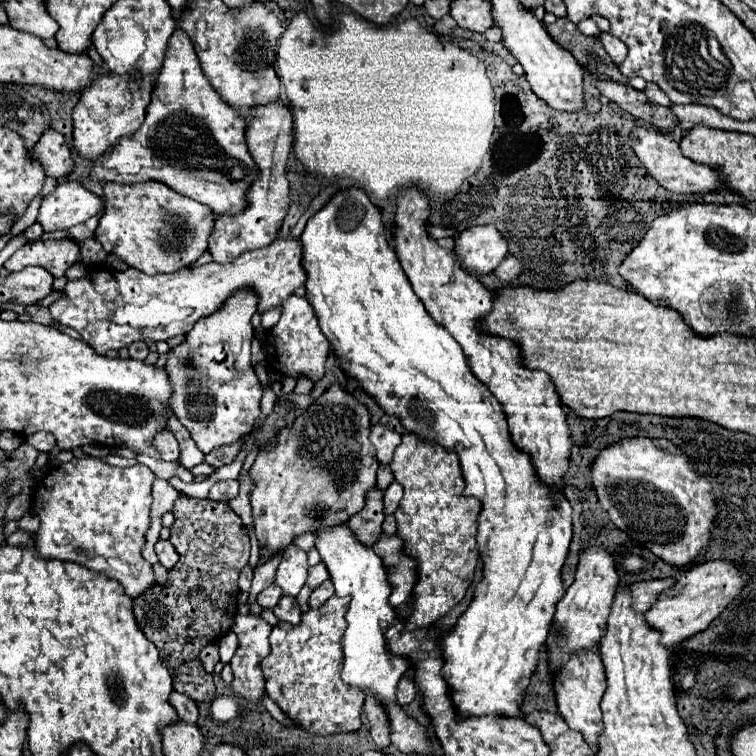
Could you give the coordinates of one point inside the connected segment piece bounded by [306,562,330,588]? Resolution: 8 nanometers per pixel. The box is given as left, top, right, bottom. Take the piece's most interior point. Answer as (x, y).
(318, 573)

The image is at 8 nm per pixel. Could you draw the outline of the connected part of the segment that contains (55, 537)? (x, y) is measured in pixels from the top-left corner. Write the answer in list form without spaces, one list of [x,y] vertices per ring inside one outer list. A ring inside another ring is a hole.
[[[72,458],[66,464],[56,466],[44,478],[44,490],[38,491],[40,502],[34,504],[34,512],[40,516],[40,530],[36,532],[36,550],[44,558],[78,562],[90,570],[104,572],[106,576],[118,580],[130,598],[142,596],[150,586],[156,584],[152,566],[142,558],[140,550],[144,544],[144,534],[150,524],[150,504],[152,504],[152,480],[150,468],[136,464],[130,468],[116,468],[98,458]]]

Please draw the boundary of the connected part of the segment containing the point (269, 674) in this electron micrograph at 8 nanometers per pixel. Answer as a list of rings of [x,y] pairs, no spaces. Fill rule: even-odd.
[[[330,596],[324,606],[320,608],[310,608],[306,614],[302,614],[302,622],[298,626],[292,626],[288,622],[278,622],[272,628],[270,634],[270,644],[272,652],[262,660],[262,672],[266,678],[266,692],[268,696],[304,730],[328,736],[336,732],[356,732],[362,724],[360,714],[362,714],[362,704],[366,694],[360,688],[348,686],[342,678],[342,664],[344,664],[344,654],[342,654],[342,636],[348,626],[346,622],[346,612],[348,612],[350,598],[340,598],[340,596]]]

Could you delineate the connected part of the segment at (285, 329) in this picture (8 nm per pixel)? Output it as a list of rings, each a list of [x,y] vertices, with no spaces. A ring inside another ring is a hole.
[[[288,296],[282,306],[280,322],[266,334],[266,354],[270,368],[280,376],[306,376],[312,382],[320,380],[324,376],[324,364],[330,354],[330,342],[318,328],[316,314],[306,298],[300,296]]]

